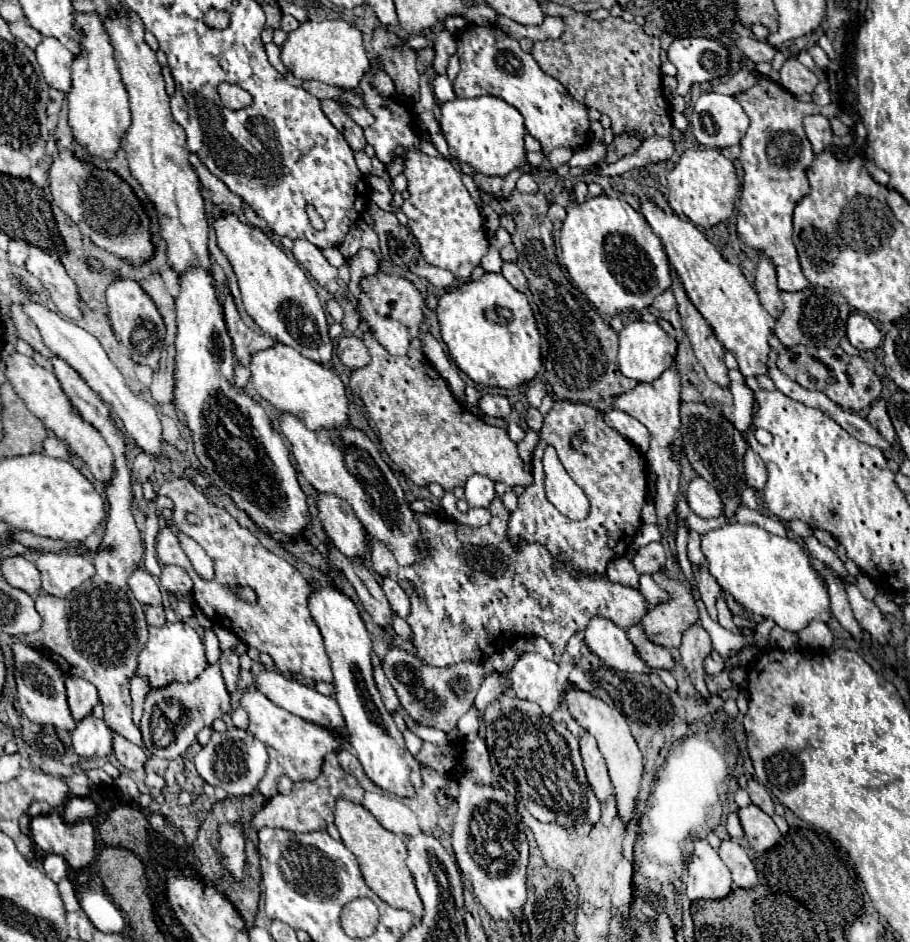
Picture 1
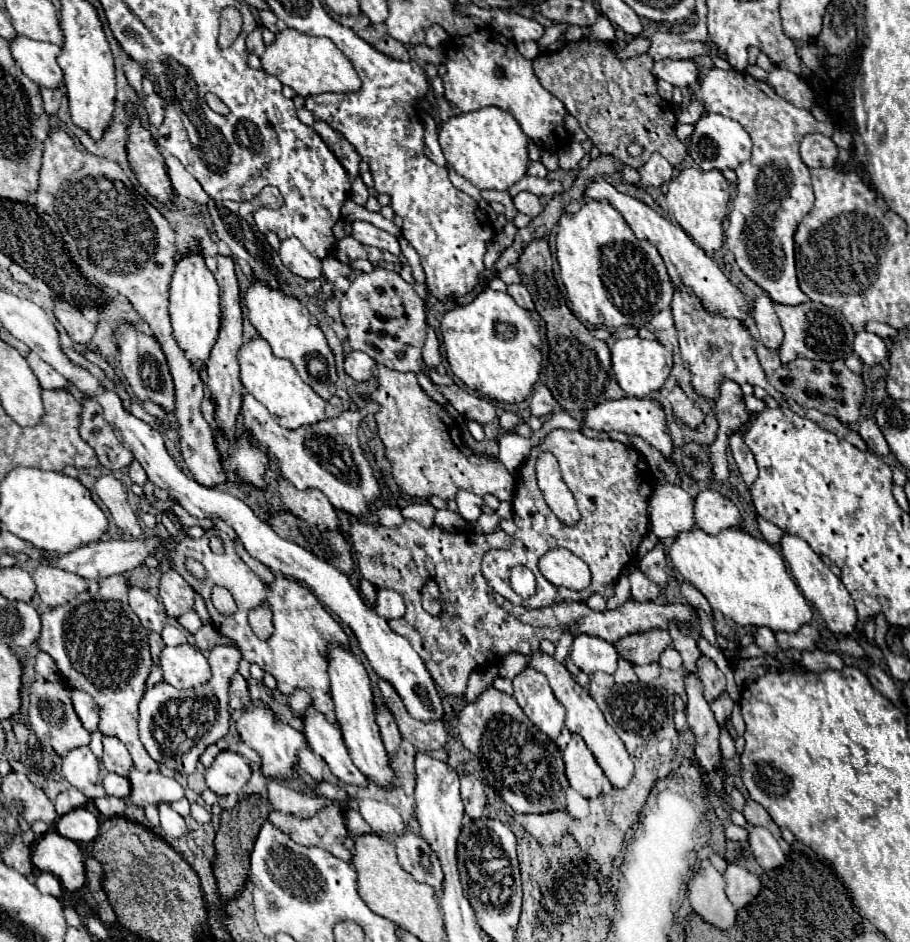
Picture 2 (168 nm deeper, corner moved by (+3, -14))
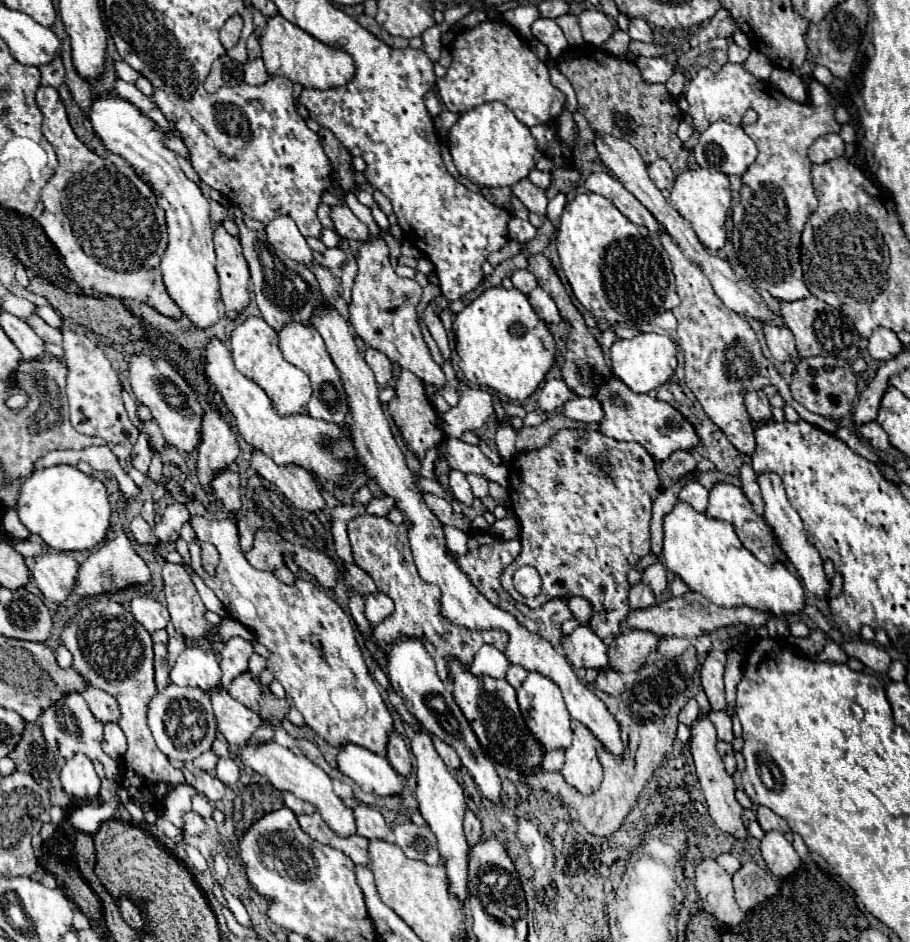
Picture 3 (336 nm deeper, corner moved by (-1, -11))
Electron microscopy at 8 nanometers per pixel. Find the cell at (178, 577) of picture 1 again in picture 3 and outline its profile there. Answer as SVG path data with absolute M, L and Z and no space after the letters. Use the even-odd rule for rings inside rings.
M165 563L165 601L171 613L171 621L185 639L203 639L213 625L205 621L205 605L183 565Z

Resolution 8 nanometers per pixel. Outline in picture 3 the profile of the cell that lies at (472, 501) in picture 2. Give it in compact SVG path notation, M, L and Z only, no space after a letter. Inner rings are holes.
M451 471L451 475L449 475L449 487L451 487L451 491L453 491L453 495L455 495L455 499L459 503L463 503L467 507L473 505L475 497L473 497L471 487L469 487L469 483L467 483L467 479L465 479L465 475L461 471Z

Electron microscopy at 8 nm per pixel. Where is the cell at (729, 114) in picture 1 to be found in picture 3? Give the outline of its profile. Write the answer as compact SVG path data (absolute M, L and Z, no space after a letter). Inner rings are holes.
M727 121L711 123L693 149L697 165L725 175L743 175L757 157L757 145L739 127Z

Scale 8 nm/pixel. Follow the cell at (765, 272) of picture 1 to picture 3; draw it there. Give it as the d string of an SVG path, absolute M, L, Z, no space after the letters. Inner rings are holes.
M763 321L763 333L771 355L777 361L797 361L799 355L795 351L795 337L785 325L773 325L771 321Z

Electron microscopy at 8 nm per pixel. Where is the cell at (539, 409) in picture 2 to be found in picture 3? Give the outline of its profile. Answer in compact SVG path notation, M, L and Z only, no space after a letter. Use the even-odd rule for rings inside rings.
M549 379L549 381L543 385L537 403L539 403L541 411L553 413L553 411L557 411L559 407L563 407L571 397L573 397L573 393L567 389L567 385L563 383L563 379Z

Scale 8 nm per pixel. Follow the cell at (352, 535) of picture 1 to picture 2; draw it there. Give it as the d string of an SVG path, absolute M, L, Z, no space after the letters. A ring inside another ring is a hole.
M279 478L277 482L279 496L289 512L303 518L319 530L339 530L339 518L331 502L319 490L297 490L287 480Z

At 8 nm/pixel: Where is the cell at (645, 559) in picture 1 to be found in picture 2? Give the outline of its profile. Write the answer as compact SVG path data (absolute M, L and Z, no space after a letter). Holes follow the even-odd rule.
M641 570L633 572L629 576L629 582L631 582L631 598L637 602L653 602L661 594L661 590Z

